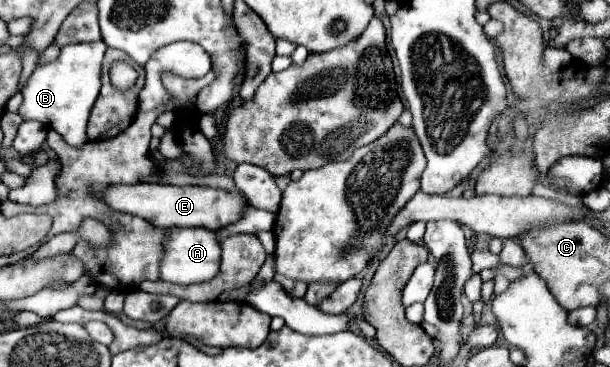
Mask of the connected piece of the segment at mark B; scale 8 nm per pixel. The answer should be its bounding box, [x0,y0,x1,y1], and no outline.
[17,40,107,146]

